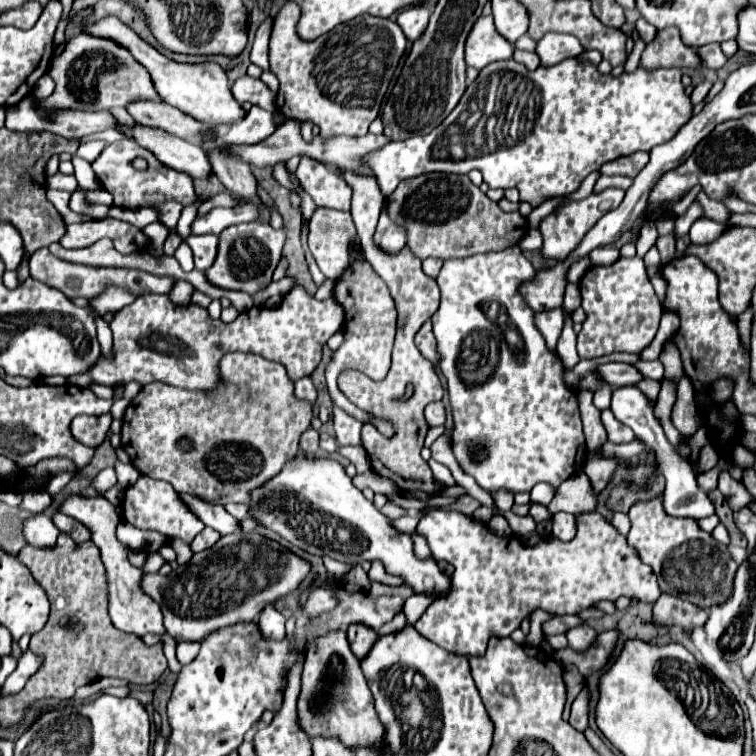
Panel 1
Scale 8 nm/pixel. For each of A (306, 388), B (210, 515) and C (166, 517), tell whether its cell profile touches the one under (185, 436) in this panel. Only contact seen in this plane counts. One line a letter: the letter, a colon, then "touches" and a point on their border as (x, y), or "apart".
A: touches (299, 398)
B: touches (202, 498)
C: touches (162, 480)

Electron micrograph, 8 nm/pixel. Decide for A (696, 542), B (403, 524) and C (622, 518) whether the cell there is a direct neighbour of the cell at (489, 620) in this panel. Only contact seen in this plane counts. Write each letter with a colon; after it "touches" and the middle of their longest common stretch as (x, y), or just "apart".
A: touches (644, 562)
B: touches (417, 522)
C: touches (617, 528)

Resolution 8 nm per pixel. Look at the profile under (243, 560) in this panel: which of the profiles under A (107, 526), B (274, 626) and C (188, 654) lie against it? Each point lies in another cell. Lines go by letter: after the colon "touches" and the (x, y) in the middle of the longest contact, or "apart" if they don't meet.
A: touches (156, 602)
B: touches (263, 609)
C: touches (189, 640)

